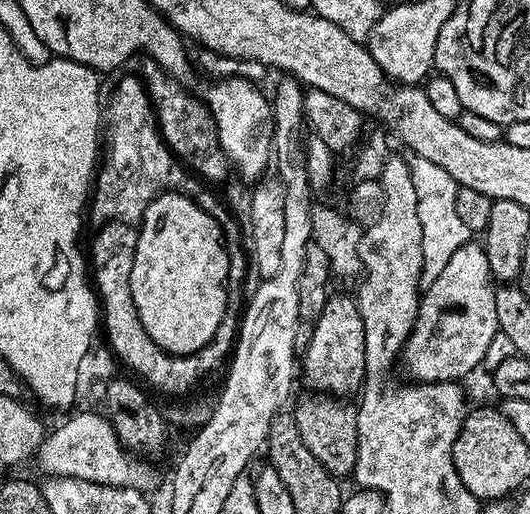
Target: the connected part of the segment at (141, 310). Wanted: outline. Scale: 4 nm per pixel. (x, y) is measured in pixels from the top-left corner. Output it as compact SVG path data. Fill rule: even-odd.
M171 192L157 193L156 197L144 209L144 218L138 224L134 268L130 268L130 296L134 296L134 308L138 308L138 320L142 320L142 328L146 332L146 336L150 336L150 340L154 340L154 344L158 344L158 348L162 348L167 354L187 356L198 352L206 344L210 344L214 332L218 332L218 328L222 324L222 316L228 307L229 285L230 251L224 244L224 237L220 231L219 224L216 223L216 219L209 216L206 212L202 212L202 208L198 208L195 200L187 198L184 194L173 194Z

